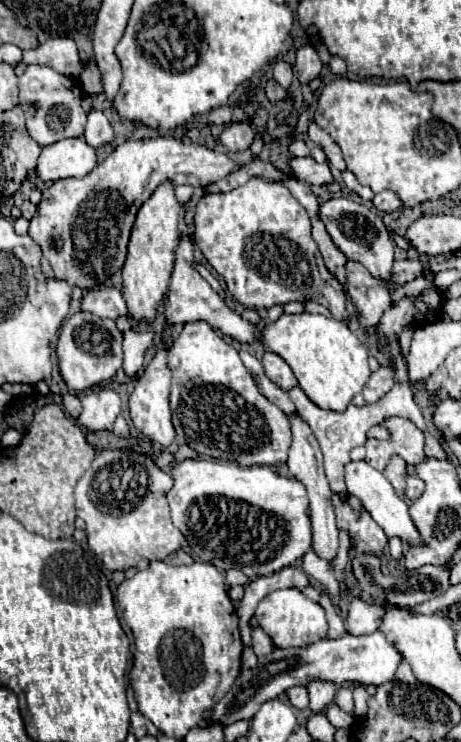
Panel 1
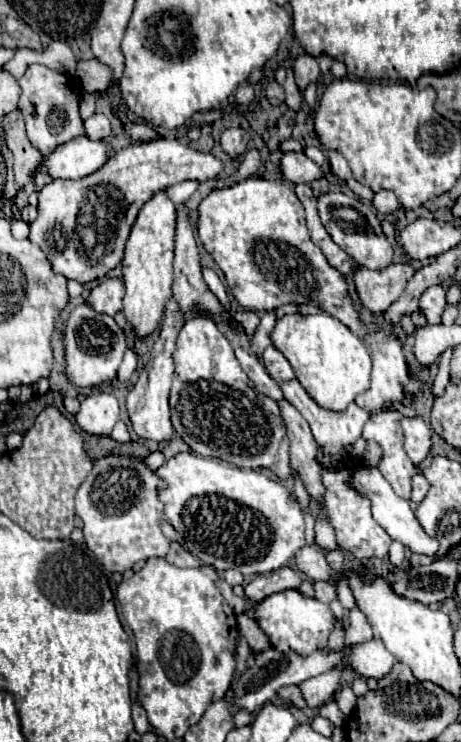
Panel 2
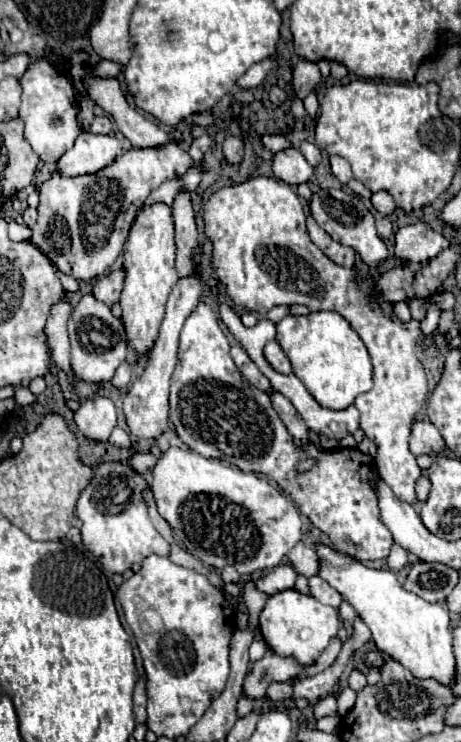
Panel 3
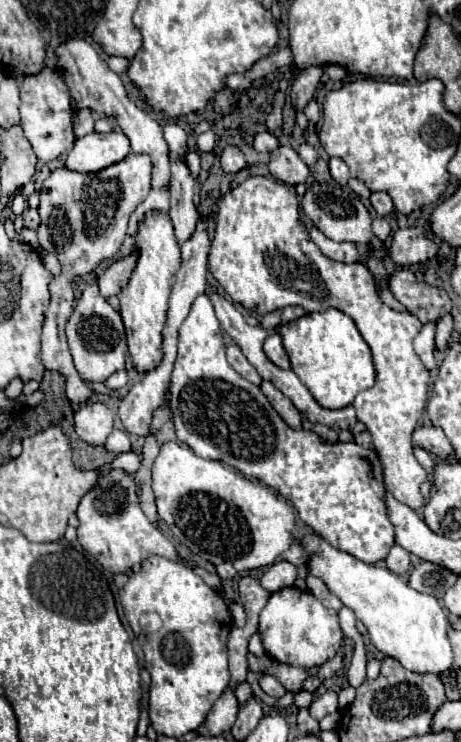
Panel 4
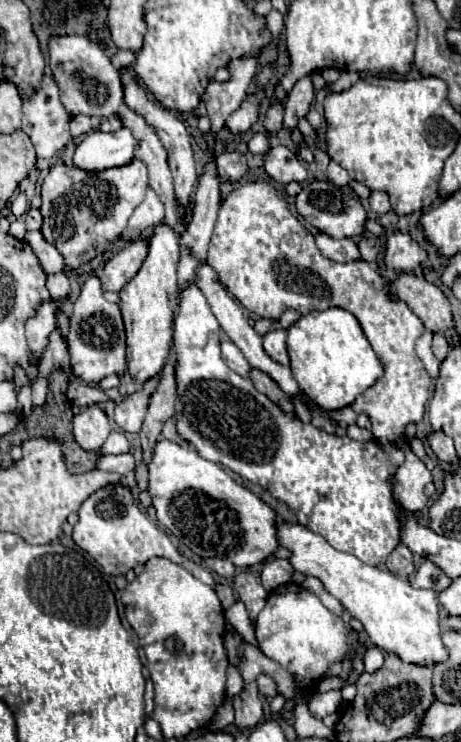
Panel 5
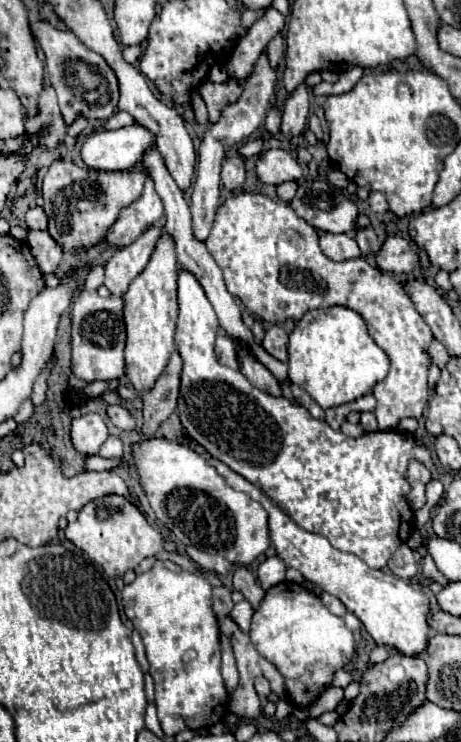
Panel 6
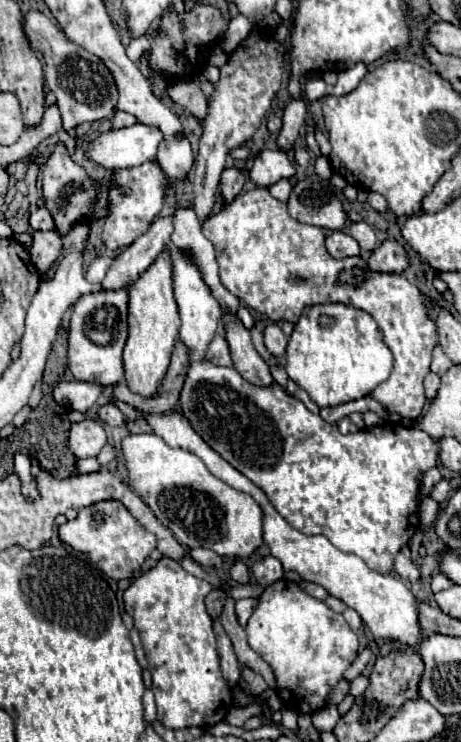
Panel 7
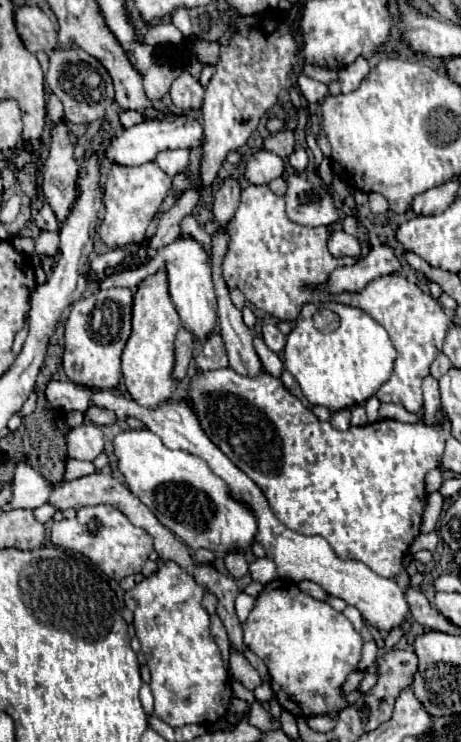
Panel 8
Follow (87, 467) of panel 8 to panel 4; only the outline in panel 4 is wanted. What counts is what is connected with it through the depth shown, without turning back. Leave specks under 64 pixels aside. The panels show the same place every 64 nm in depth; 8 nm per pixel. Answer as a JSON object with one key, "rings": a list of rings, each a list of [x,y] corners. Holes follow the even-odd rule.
{"rings":[[[126,452],[126,454],[118,454],[112,462],[108,462],[104,468],[106,470],[122,470],[126,474],[134,474],[140,468],[140,456],[134,452]]]}

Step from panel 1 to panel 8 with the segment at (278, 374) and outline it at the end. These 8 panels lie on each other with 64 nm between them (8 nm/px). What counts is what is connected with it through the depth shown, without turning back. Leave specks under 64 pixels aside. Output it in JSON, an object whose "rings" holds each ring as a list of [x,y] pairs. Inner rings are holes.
{"rings":[[[264,324],[264,326],[262,326],[262,338],[264,338],[266,346],[268,346],[270,350],[274,350],[274,352],[280,352],[280,350],[284,348],[284,344],[286,344],[286,338],[284,338],[284,334],[278,330],[276,324]]]}

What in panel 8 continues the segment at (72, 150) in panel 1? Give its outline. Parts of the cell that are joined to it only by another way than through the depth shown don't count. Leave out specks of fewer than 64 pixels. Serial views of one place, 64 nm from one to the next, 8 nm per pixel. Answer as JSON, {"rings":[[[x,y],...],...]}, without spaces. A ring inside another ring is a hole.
{"rings":[[[168,114],[162,120],[146,120],[132,128],[126,128],[120,136],[112,138],[110,148],[106,150],[106,156],[124,166],[140,166],[146,162],[152,162],[158,152],[162,150],[176,150],[176,148],[198,148],[204,144],[204,128],[196,118],[190,116],[178,116]]]}

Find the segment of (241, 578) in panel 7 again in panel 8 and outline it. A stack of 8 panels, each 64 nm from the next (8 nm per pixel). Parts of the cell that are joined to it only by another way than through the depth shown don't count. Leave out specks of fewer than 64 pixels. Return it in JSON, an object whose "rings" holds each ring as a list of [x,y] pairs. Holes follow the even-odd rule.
{"rings":[[[230,552],[230,554],[226,554],[224,564],[226,564],[226,570],[234,578],[242,578],[244,574],[248,574],[248,562],[246,562],[246,558],[244,558],[242,552]]]}

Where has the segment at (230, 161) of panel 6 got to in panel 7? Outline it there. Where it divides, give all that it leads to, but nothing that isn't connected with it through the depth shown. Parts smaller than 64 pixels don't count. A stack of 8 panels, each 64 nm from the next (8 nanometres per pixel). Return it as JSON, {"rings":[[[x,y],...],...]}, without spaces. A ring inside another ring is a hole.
{"rings":[[[226,168],[226,170],[222,172],[222,180],[220,180],[222,206],[230,204],[230,202],[242,192],[242,186],[244,186],[244,174],[242,174],[242,170]]]}

